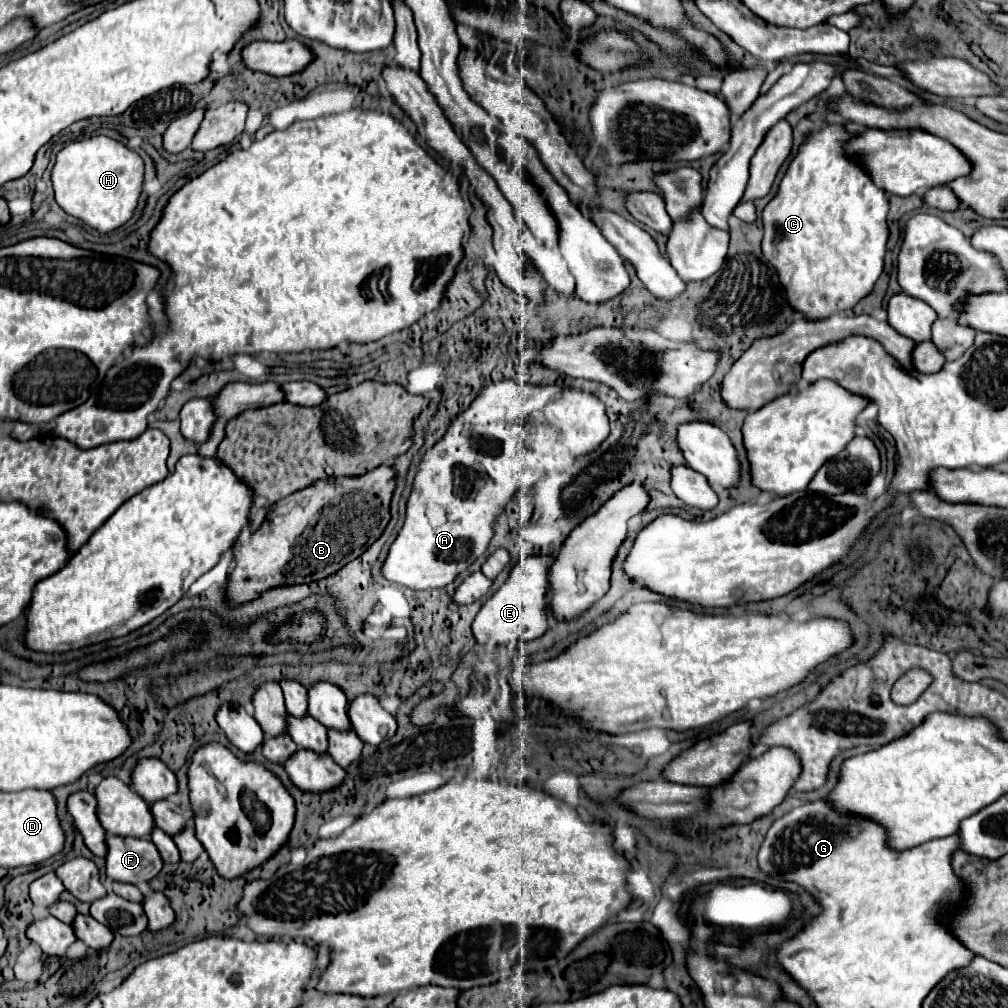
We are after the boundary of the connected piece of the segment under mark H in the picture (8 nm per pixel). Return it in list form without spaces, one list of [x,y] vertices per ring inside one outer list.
[[[110,136],[84,138],[58,152],[52,184],[56,202],[66,214],[80,218],[100,232],[110,232],[126,224],[136,212],[144,184],[144,160],[132,148]]]

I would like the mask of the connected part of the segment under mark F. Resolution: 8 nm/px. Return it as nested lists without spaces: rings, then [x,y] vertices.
[[[108,838],[106,874],[116,882],[140,884],[160,874],[164,862],[152,840],[144,838]]]

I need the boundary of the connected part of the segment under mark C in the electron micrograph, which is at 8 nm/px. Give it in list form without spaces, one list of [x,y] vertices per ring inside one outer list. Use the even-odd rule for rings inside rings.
[[[830,124],[808,134],[792,158],[778,194],[762,212],[764,262],[778,270],[788,302],[792,302],[792,306],[806,318],[826,318],[836,310],[842,312],[854,308],[854,304],[872,290],[884,270],[886,242],[890,238],[886,224],[888,196],[872,182],[864,166],[846,154],[846,144],[852,136],[854,132],[846,130],[844,124]]]

